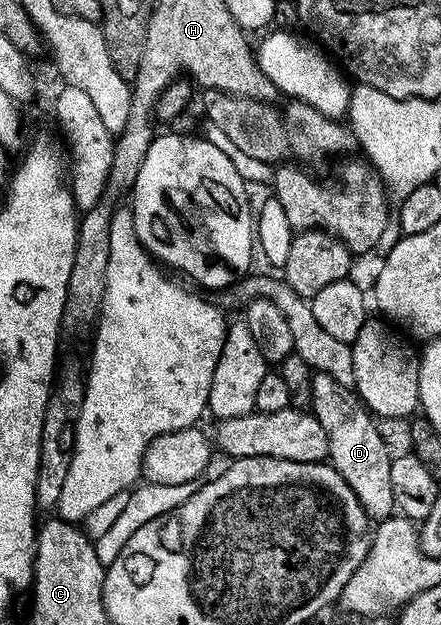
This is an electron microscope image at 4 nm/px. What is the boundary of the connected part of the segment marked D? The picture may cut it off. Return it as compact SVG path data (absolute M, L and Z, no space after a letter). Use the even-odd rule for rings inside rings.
M318 371L314 372L311 378L311 412L315 419L319 419L323 431L327 431L328 464L337 469L339 475L343 475L347 487L351 487L351 491L355 491L359 503L365 508L365 513L370 519L389 517L395 509L391 485L391 452L389 453L388 447L385 446L384 435L377 430L374 414L362 404L362 400L348 384L339 382L331 375Z

